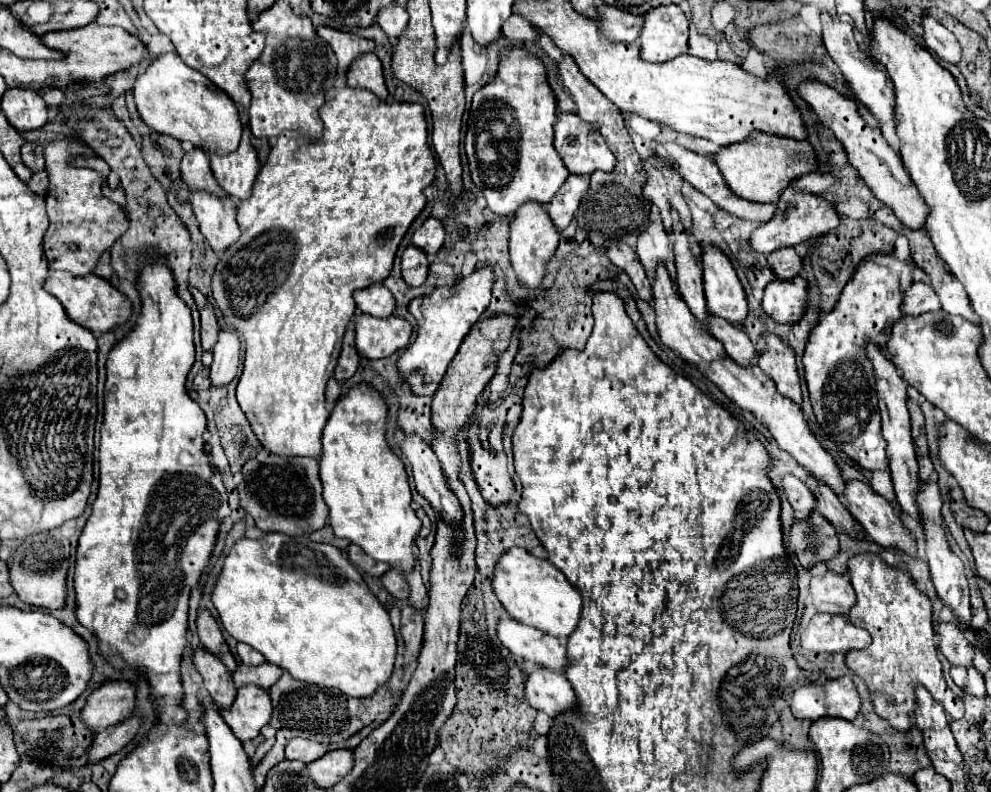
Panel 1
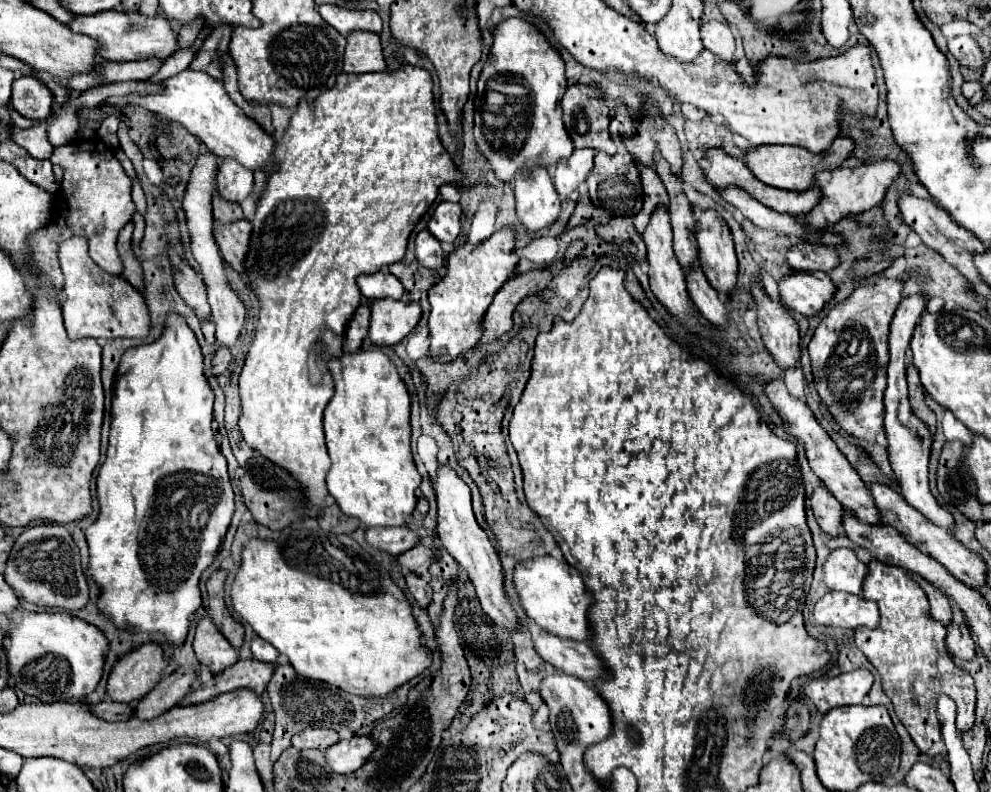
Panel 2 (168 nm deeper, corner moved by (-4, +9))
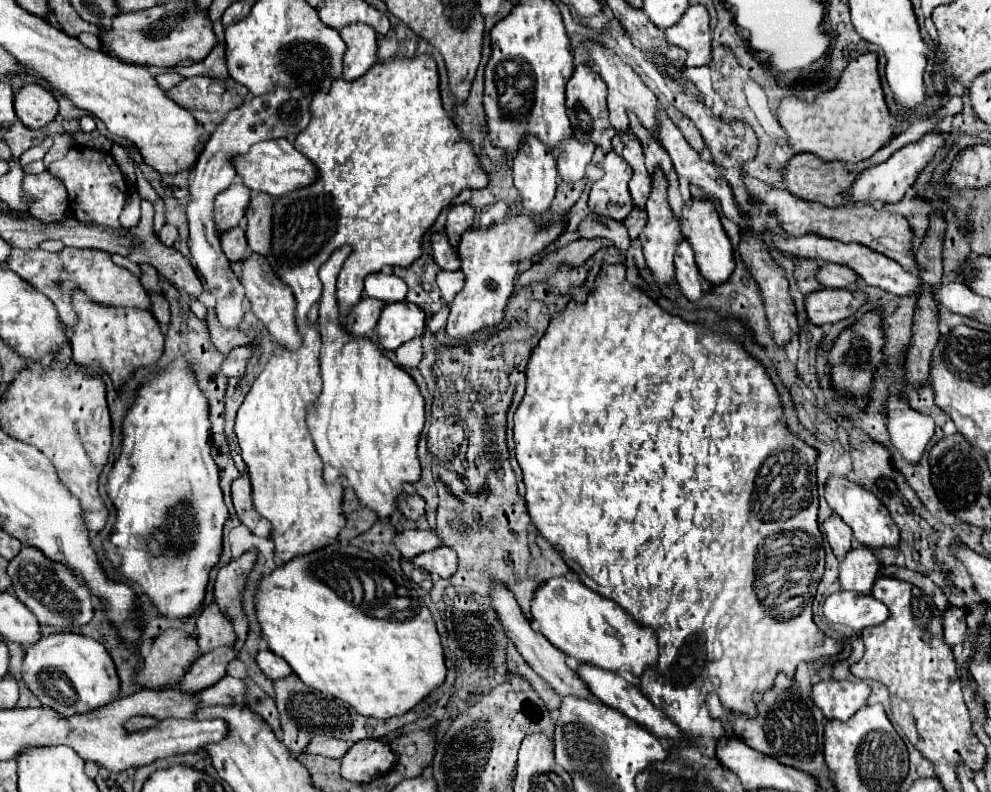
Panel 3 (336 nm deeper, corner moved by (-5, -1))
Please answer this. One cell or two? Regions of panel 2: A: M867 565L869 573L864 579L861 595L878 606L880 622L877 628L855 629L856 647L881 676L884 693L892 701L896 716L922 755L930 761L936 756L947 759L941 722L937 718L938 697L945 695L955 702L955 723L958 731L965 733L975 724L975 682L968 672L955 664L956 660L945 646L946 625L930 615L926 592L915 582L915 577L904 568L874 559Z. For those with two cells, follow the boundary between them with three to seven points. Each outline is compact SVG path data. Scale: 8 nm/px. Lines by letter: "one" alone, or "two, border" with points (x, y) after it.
A: one

